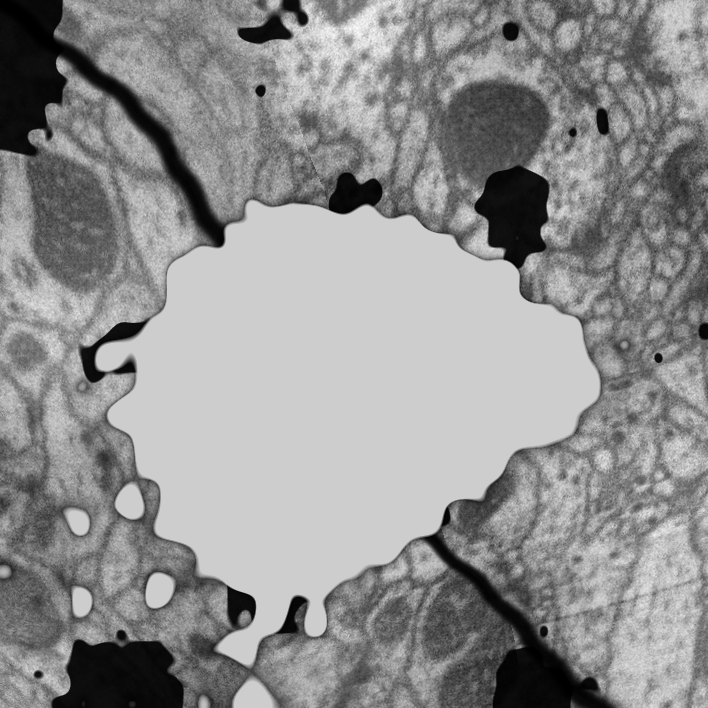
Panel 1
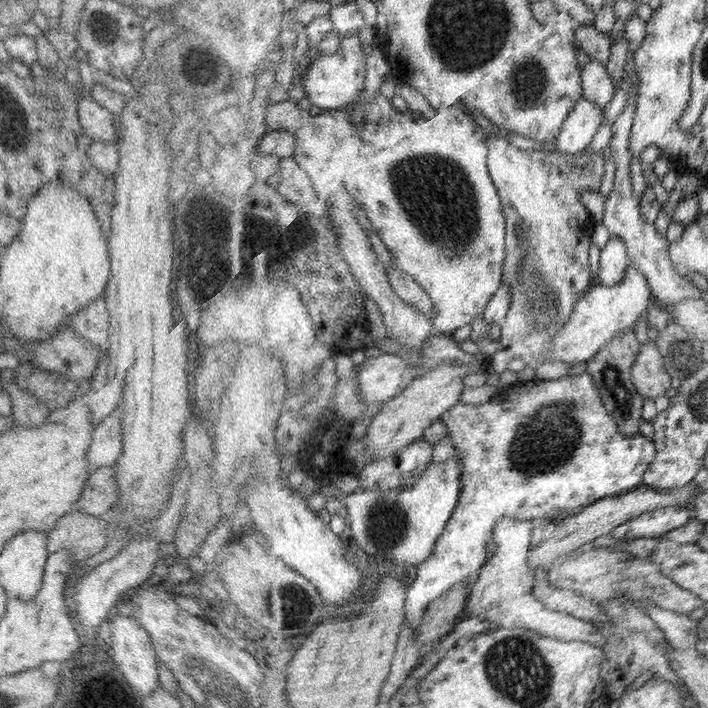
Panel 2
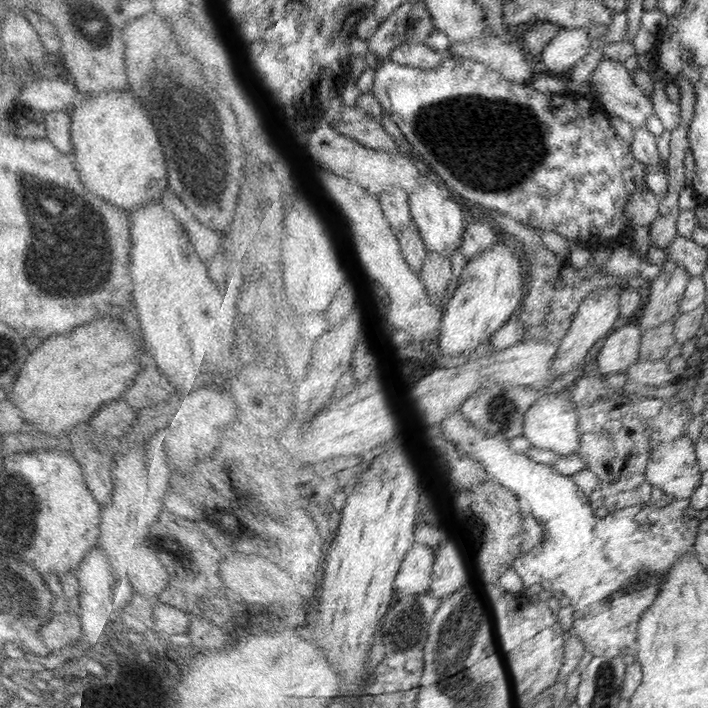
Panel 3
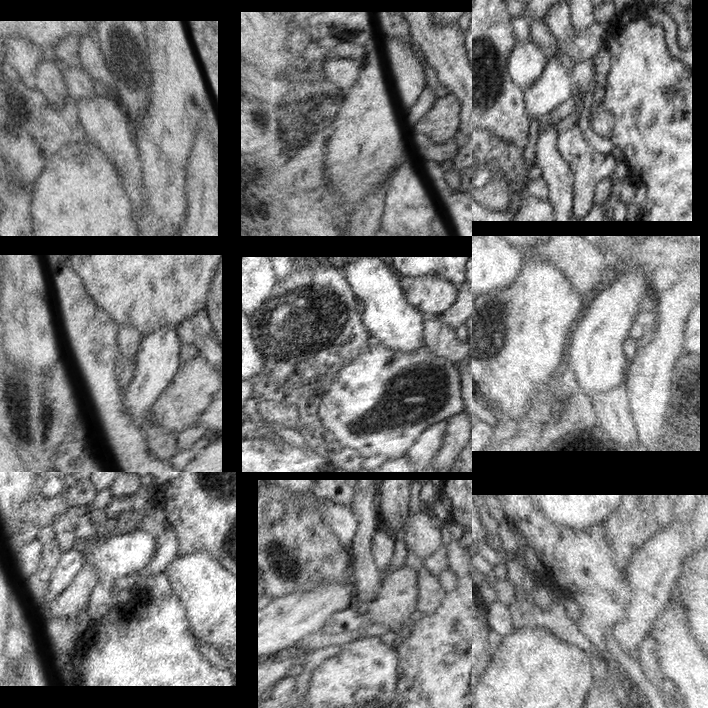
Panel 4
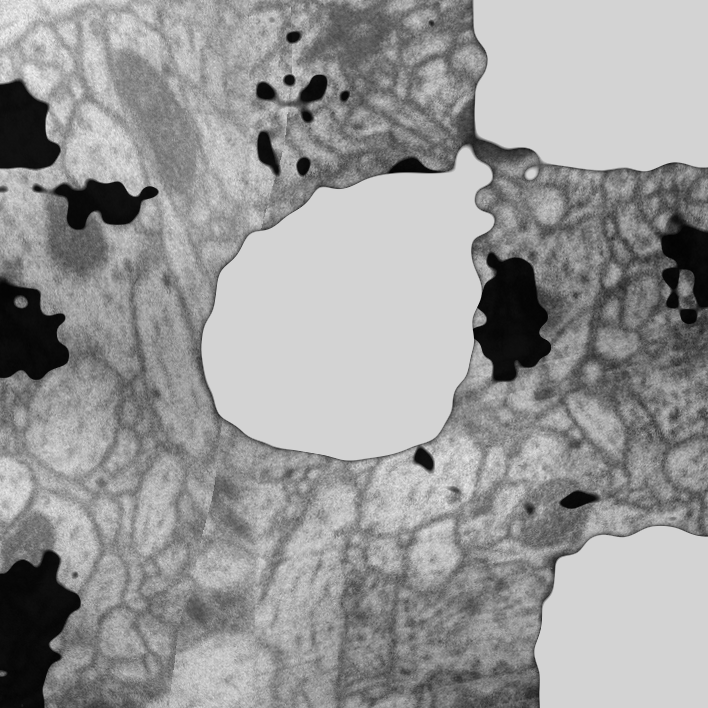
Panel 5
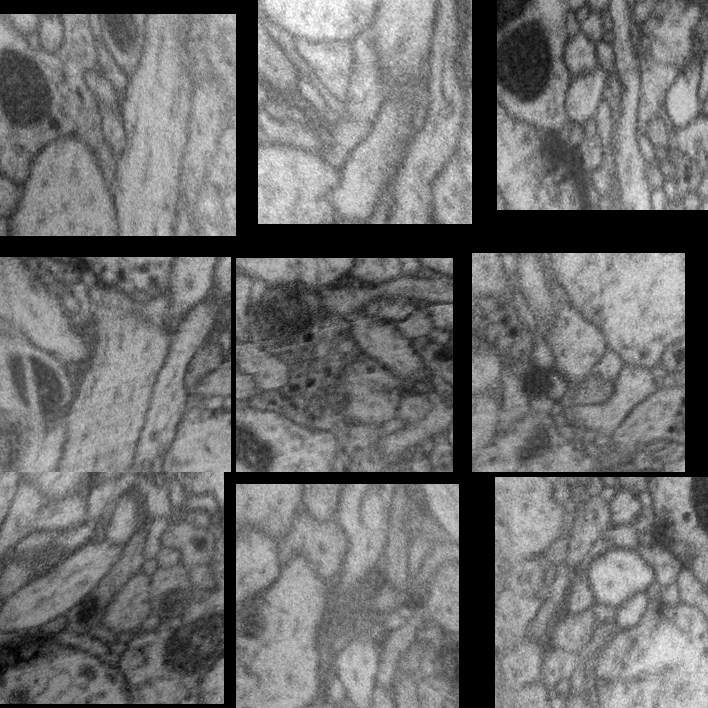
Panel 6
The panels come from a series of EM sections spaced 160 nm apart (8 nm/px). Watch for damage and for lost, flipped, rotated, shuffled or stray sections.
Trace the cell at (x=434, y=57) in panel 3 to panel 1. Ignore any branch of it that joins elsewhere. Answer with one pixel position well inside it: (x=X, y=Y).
(x=450, y=34)

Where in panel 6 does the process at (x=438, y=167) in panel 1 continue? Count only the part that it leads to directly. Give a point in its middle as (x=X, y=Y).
(x=635, y=385)

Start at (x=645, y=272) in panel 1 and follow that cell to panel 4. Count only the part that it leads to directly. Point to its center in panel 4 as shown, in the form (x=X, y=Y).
(x=399, y=597)

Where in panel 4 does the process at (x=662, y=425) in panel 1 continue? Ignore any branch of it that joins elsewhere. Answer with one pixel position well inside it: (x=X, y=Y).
(x=433, y=294)

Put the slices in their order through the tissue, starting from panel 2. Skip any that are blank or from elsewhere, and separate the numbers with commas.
2, 6, 4, 5, 3, 1

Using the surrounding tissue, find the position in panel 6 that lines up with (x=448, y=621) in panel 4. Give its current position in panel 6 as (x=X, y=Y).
(x=189, y=615)

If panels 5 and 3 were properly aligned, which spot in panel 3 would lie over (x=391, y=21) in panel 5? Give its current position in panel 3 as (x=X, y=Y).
(x=346, y=17)

